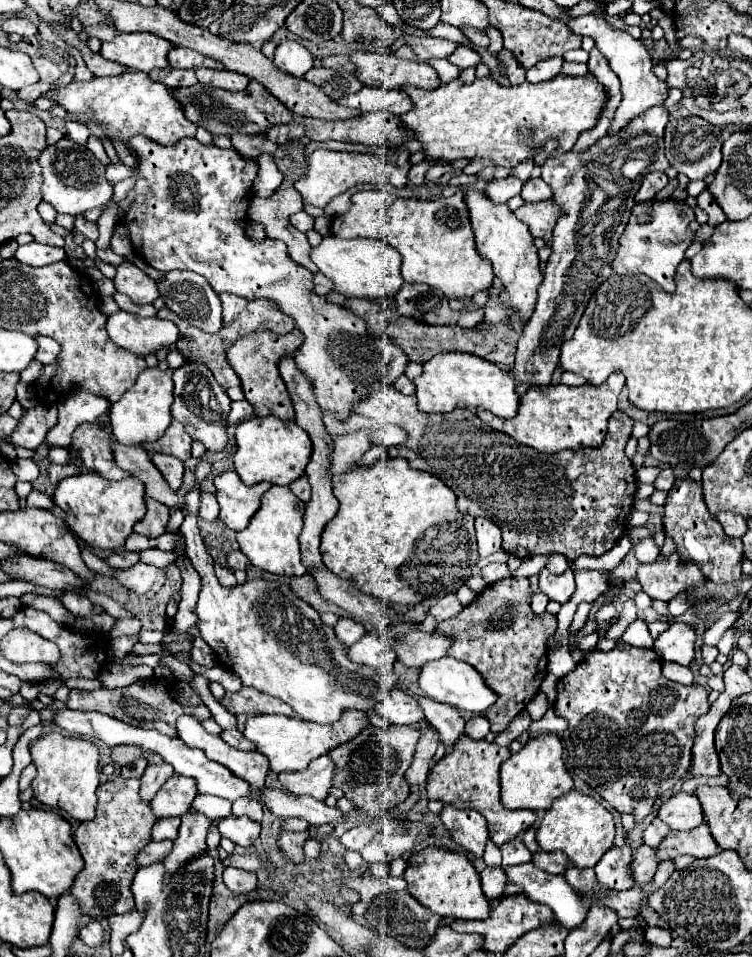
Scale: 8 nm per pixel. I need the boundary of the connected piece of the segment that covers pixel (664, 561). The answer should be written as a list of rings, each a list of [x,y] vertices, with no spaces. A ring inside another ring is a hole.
[[[676,550],[667,558],[659,555],[651,564],[639,564],[637,580],[643,592],[661,600],[671,600],[679,592],[701,588],[707,582],[701,568],[697,568],[697,564],[683,564]]]

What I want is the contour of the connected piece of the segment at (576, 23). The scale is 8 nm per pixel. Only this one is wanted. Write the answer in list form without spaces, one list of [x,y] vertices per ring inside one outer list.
[[[603,12],[573,18],[573,20],[569,20],[567,26],[569,26],[575,34],[593,38],[595,44],[597,44],[597,48],[599,48],[599,52],[609,60],[611,70],[613,70],[613,72],[617,74],[617,78],[621,80],[623,100],[621,100],[621,104],[619,104],[617,110],[615,110],[615,116],[613,116],[613,122],[611,122],[607,134],[615,134],[615,132],[619,132],[621,128],[625,128],[625,124],[629,124],[629,120],[633,120],[635,116],[639,116],[641,112],[645,112],[645,108],[651,108],[651,106],[655,106],[655,104],[663,104],[663,102],[665,102],[667,92],[669,92],[669,86],[653,74],[653,70],[651,70],[651,68],[653,68],[653,60],[651,60],[651,56],[649,56],[649,52],[645,50],[645,46],[643,46],[641,40],[631,38],[627,32],[613,30],[613,28],[605,22]]]

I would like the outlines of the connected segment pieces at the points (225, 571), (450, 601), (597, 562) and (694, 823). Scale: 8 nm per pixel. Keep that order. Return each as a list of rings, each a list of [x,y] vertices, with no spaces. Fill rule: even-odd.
[[[218,564],[215,565],[214,569],[215,575],[222,586],[233,587],[237,585],[235,575],[230,569],[225,567],[223,568]]]
[[[453,593],[438,599],[429,612],[434,616],[436,621],[441,622],[456,616],[462,609],[463,606],[457,600],[456,594]]]
[[[625,534],[609,552],[600,557],[582,555],[570,562],[570,568],[574,571],[580,569],[612,570],[623,560],[630,548],[632,548],[630,538]]]
[[[679,792],[671,796],[659,810],[659,818],[673,830],[691,830],[705,822],[697,796]]]

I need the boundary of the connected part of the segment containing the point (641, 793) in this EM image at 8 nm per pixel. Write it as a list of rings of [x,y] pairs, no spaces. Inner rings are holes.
[[[615,646],[609,652],[593,650],[593,652],[589,652],[589,656],[583,662],[579,662],[567,676],[559,678],[559,682],[557,682],[557,700],[555,700],[553,708],[555,708],[557,716],[563,716],[563,718],[569,720],[569,726],[563,732],[563,742],[565,742],[565,748],[567,748],[567,766],[585,784],[589,784],[605,802],[609,802],[611,808],[615,808],[621,814],[633,814],[633,818],[639,822],[651,812],[655,800],[659,796],[665,796],[677,782],[681,782],[685,778],[687,770],[691,768],[691,748],[693,748],[693,738],[695,738],[695,720],[709,710],[707,696],[709,696],[709,692],[699,684],[683,686],[683,684],[677,684],[677,682],[671,682],[671,680],[663,678],[661,676],[661,656],[657,656],[655,650],[637,648],[637,646]]]

